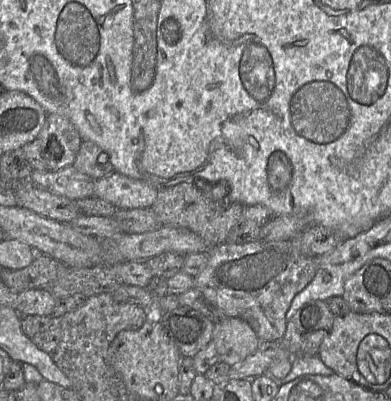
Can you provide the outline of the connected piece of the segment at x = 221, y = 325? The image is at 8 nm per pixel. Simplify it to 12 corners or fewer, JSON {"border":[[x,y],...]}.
{"border":[[220,317],[212,342],[220,362],[232,366],[261,341],[246,320]]}

